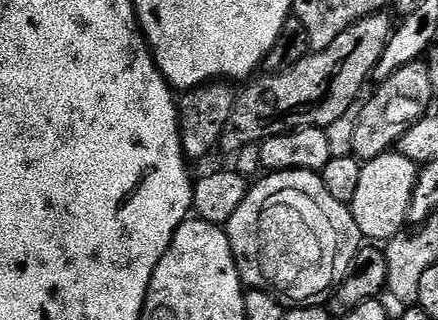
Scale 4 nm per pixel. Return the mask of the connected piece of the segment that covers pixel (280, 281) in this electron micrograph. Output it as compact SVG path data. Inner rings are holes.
M304 169L268 172L260 176L248 188L241 207L233 211L233 219L227 221L225 228L244 286L266 289L288 302L291 300L291 303L311 303L323 299L319 297L325 296L330 289L331 292L338 290L339 284L350 273L355 257L365 241L353 219L350 204L333 199L322 176Z

